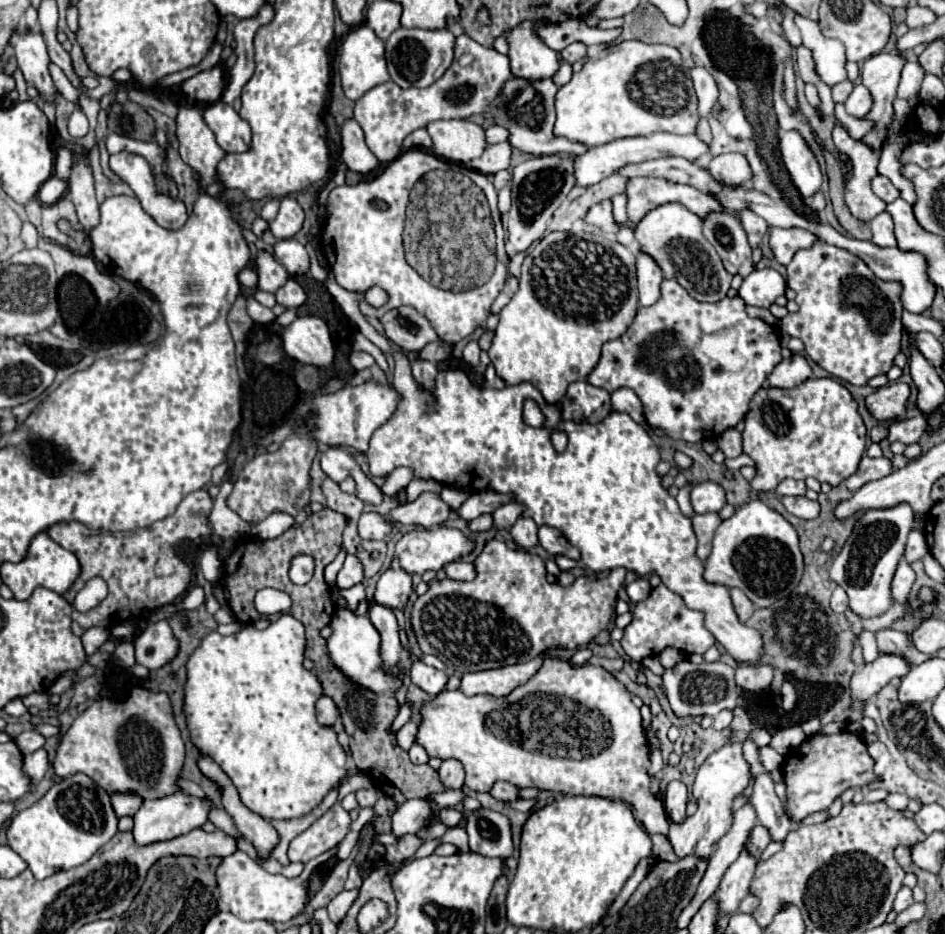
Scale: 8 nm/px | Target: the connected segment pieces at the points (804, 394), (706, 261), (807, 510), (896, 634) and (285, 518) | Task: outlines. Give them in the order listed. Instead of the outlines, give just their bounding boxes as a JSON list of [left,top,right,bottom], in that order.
[[743,377,867,491],[633,203,733,303],[783,497,819,519],[875,629,929,665],[251,513,293,539]]

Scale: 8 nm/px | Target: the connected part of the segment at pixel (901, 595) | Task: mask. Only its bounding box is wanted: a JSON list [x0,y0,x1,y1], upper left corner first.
[891,559,915,601]

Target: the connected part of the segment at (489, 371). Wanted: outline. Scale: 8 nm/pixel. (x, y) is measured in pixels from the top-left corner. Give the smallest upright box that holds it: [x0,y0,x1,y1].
[485,363,505,389]

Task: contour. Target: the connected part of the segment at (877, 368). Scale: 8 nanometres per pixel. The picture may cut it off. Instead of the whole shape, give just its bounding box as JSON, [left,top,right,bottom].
[781,241,903,385]

